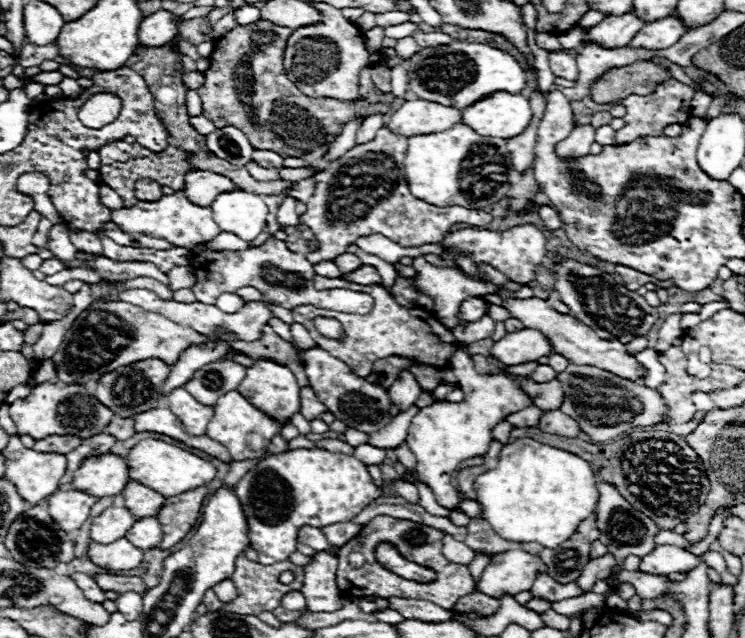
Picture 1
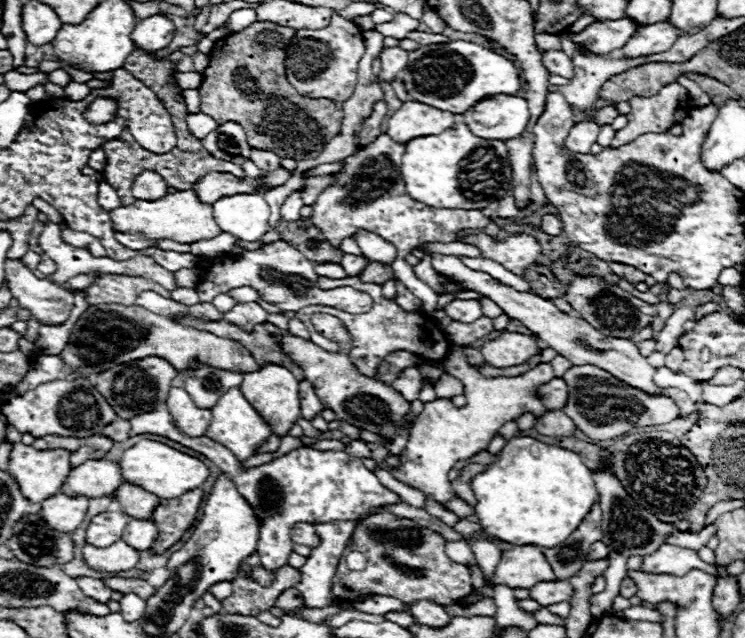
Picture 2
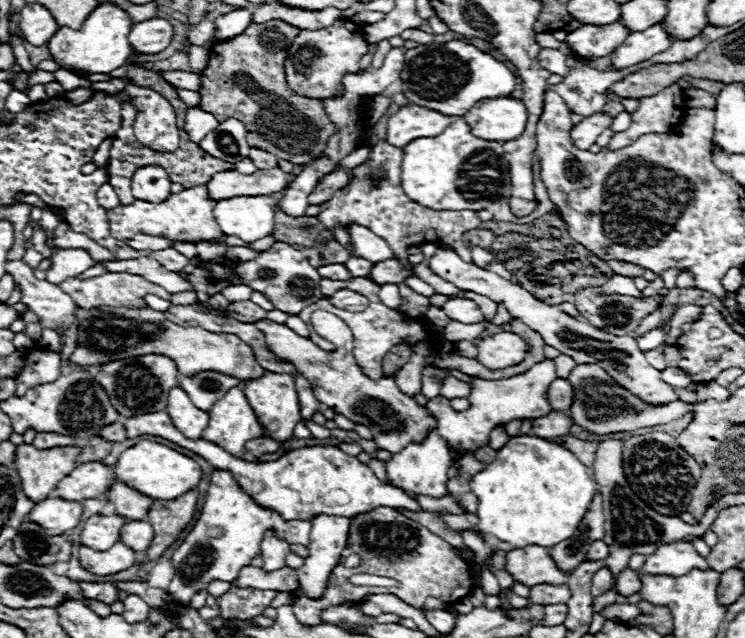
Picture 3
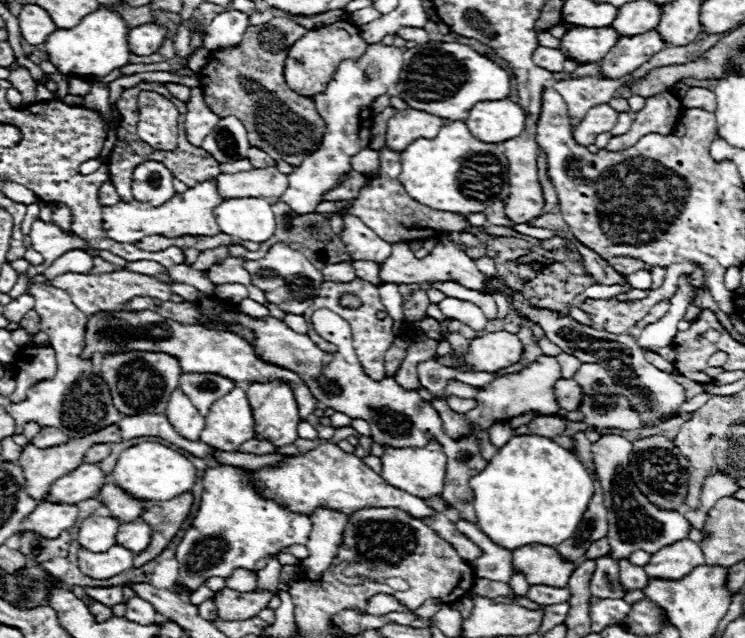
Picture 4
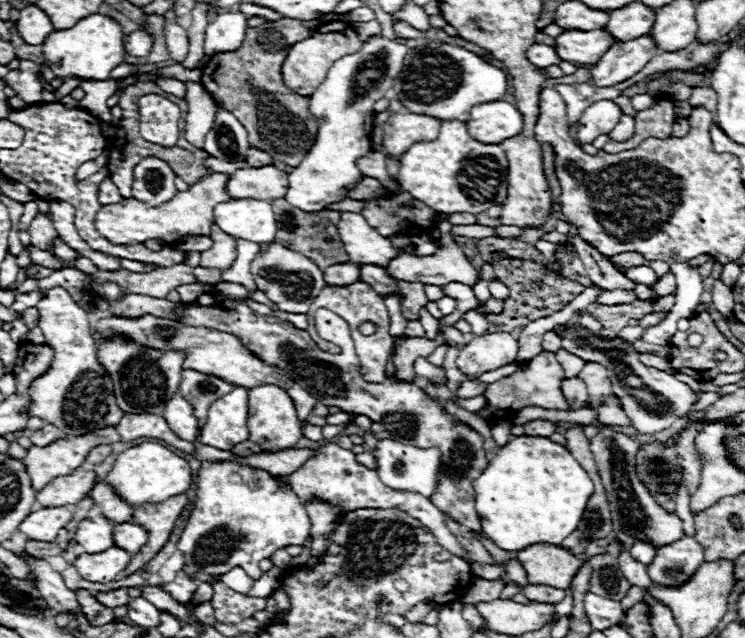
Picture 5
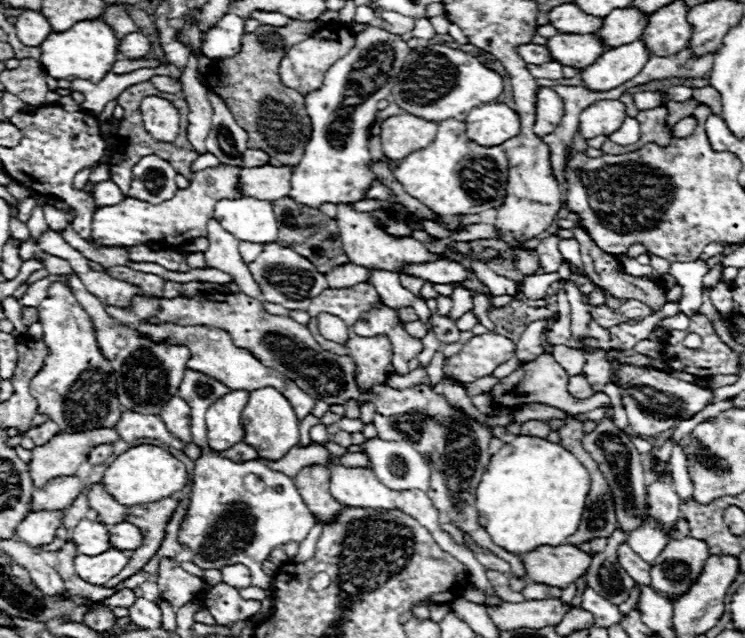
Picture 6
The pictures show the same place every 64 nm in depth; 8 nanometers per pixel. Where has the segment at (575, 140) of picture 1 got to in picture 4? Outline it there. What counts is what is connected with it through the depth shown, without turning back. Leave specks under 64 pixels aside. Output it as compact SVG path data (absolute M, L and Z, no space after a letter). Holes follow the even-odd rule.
M608 104L596 106L592 110L588 110L588 114L582 118L582 122L576 126L574 130L574 140L580 146L590 146L594 144L594 138L602 132L612 130L612 126L618 120L618 112L612 110Z

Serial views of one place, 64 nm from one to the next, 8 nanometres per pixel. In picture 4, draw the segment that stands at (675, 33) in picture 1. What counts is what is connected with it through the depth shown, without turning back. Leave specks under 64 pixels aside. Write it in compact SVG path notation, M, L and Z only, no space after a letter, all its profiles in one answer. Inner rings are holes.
M648 30L638 36L620 38L620 42L604 56L602 74L610 78L618 78L630 74L640 64L648 62L656 52L664 50L666 44L656 30Z

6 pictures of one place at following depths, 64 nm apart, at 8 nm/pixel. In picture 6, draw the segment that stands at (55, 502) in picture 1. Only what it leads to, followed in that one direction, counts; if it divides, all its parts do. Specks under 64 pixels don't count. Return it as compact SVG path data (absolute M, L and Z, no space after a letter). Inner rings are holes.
M32 512L20 522L16 528L16 536L24 540L28 546L40 546L40 544L50 544L56 538L56 530L62 524L64 514L60 512Z

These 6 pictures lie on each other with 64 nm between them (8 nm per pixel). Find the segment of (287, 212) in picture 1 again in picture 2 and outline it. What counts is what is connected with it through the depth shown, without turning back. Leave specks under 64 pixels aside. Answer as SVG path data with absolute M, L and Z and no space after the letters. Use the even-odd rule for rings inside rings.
M292 192L292 194L286 198L286 202L282 204L282 208L280 208L282 220L286 220L286 222L298 220L302 206L304 206L304 204L302 204L302 198L300 198L300 192Z

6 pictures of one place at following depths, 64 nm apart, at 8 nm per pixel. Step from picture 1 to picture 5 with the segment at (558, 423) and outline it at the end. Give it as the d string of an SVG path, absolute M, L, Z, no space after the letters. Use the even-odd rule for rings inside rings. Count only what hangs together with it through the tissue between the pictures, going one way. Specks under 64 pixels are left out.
M532 420L524 424L524 434L542 434L546 438L546 436L552 436L554 432L556 432L556 424L548 420Z

